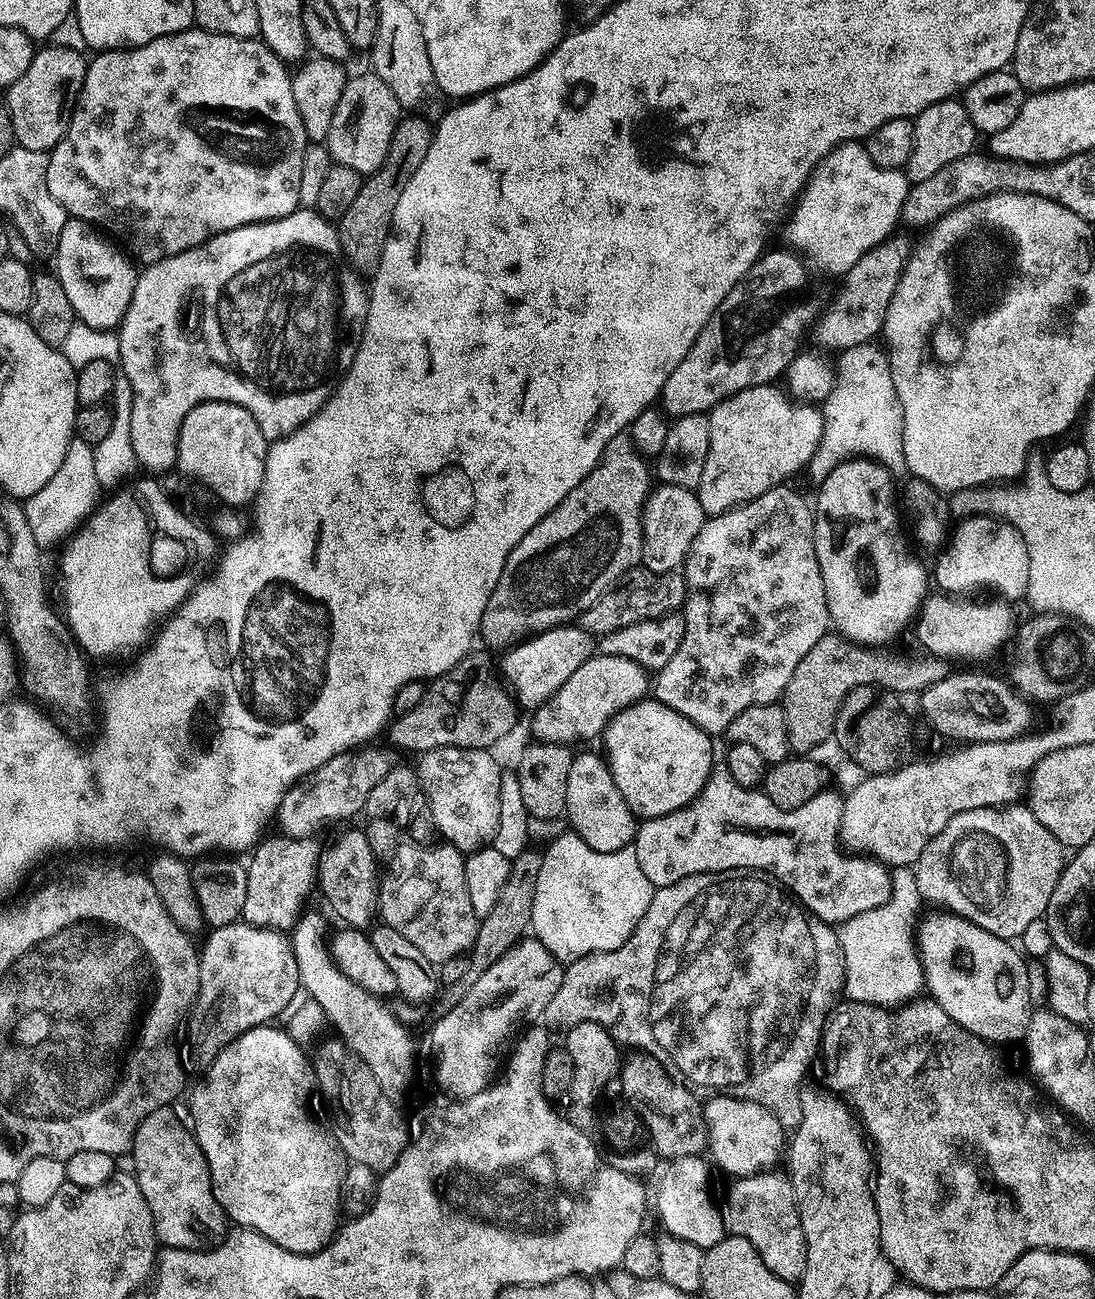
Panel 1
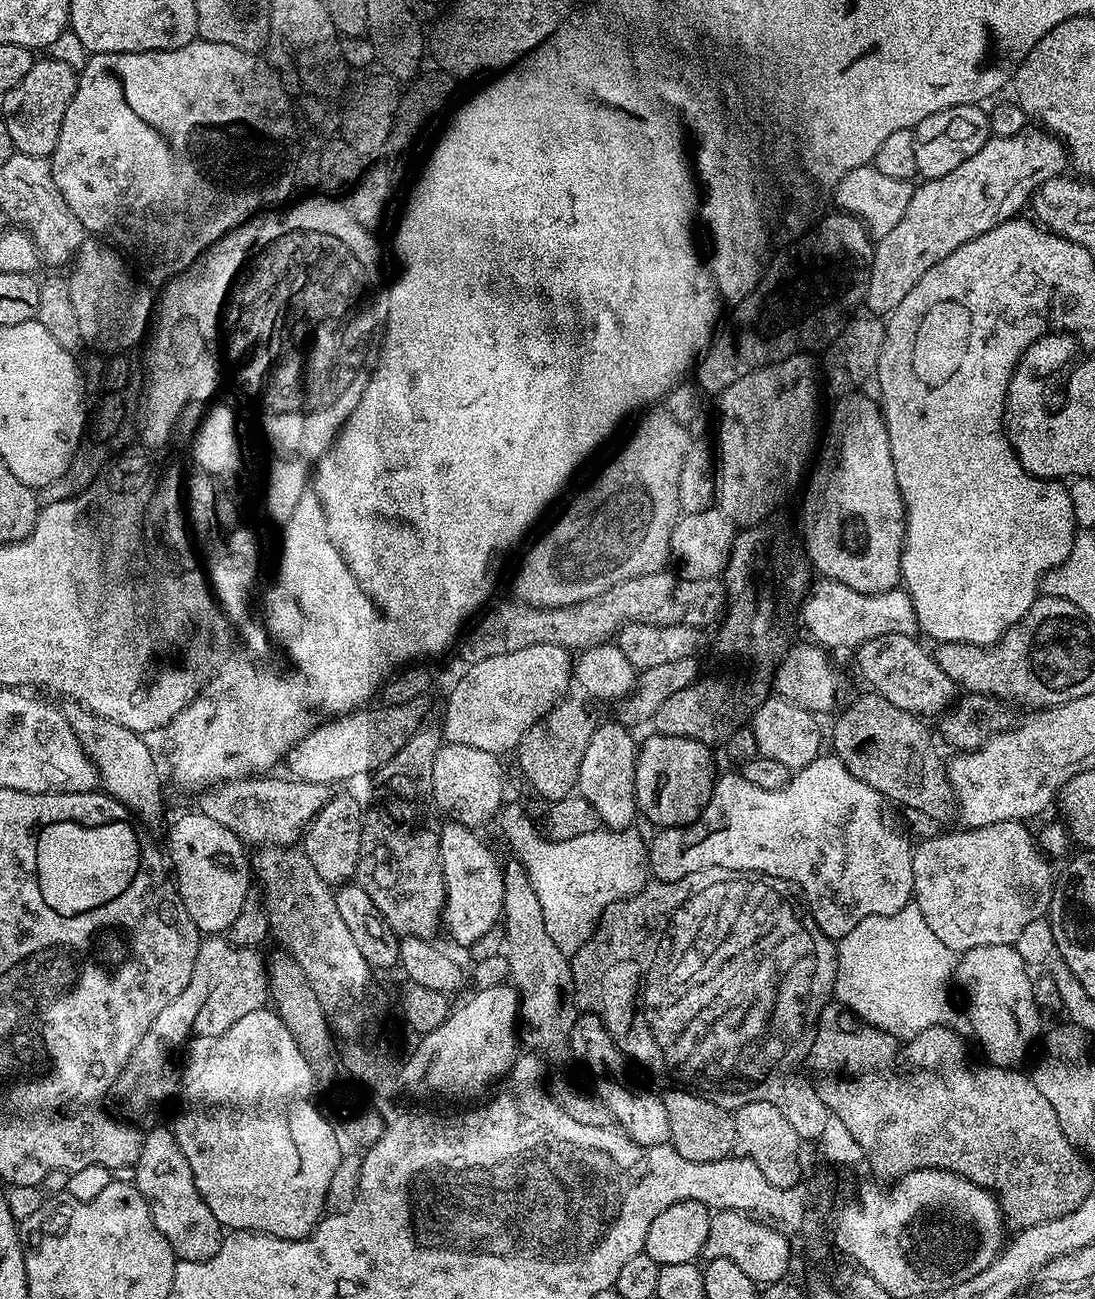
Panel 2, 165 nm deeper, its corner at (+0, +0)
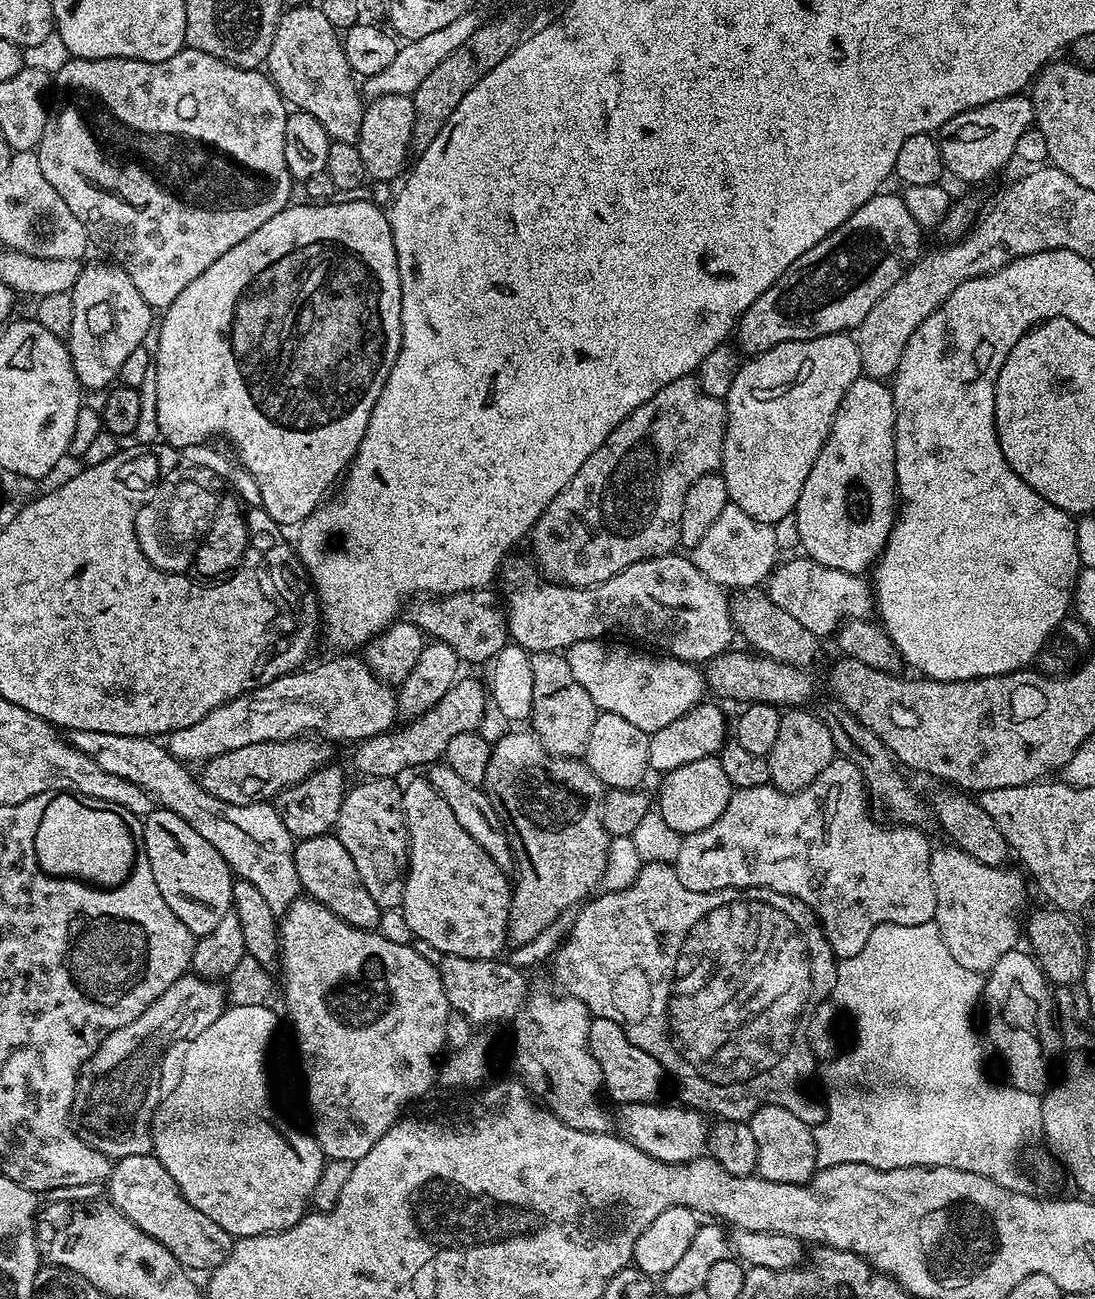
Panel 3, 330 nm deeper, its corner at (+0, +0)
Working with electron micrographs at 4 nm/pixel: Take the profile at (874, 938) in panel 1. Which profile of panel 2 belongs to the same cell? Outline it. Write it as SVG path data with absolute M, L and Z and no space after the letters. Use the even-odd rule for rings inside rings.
M915 902L907 904L896 915L871 915L858 922L858 926L843 937L837 945L837 969L839 972L836 977L835 999L840 1000L842 1006L857 1015L863 1023L874 1025L877 1031L888 1032L898 1040L909 1041L926 1029L937 1028L949 1025L954 1016L954 1008L950 998L950 982L954 980L956 972L956 954L949 950L948 946L943 945L939 937L935 936L934 930L930 929L922 915L921 907Z

